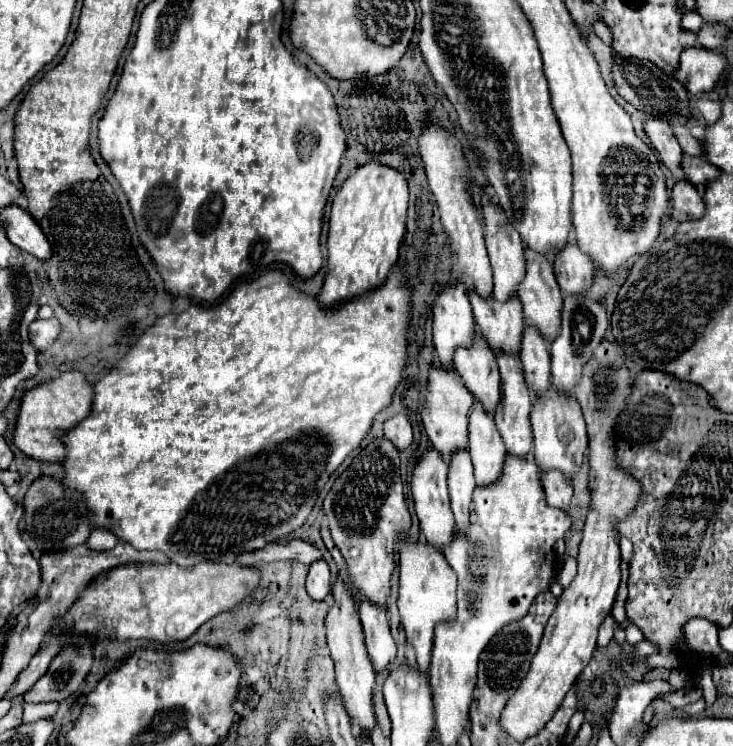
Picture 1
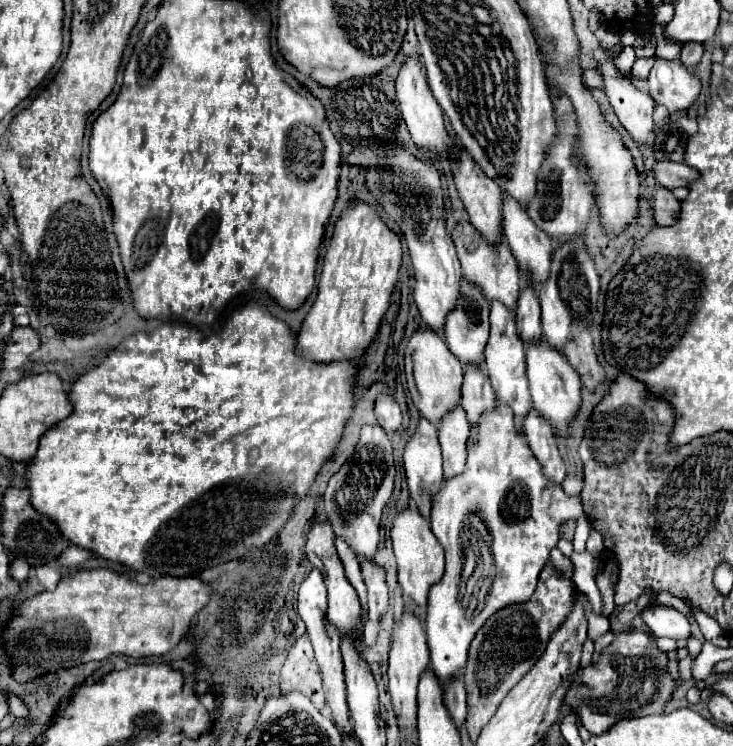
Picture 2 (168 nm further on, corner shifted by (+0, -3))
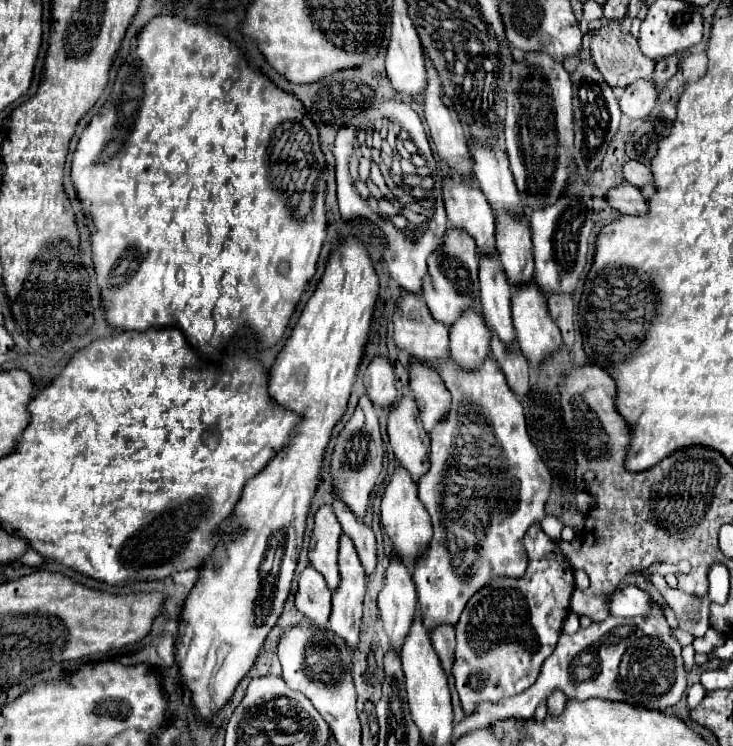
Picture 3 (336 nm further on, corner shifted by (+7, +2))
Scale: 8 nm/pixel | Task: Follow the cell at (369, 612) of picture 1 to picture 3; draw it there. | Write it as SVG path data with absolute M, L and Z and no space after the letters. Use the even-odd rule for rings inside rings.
M335 499L333 501L333 511L343 527L343 533L347 533L355 547L357 547L357 553L359 553L359 559L367 571L367 575L371 575L375 571L375 563L377 563L377 543L375 543L375 535L373 535L373 529L369 525L365 525L361 519L357 519L351 509L347 509L343 505L343 501Z

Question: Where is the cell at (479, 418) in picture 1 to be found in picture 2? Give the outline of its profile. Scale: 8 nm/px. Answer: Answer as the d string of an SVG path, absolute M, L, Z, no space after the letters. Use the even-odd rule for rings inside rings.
M466 366L462 384L462 408L466 410L468 422L472 426L478 426L478 418L482 418L484 412L494 410L494 406L496 406L496 396L488 374L480 368Z

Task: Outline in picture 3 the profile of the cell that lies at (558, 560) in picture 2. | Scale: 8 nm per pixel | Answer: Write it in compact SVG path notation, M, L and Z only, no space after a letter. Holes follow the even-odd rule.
M547 515L547 517L543 517L543 521L541 521L541 527L543 527L543 531L551 537L551 539L559 539L559 535L561 535L561 529L565 527L557 517L551 517L551 515Z

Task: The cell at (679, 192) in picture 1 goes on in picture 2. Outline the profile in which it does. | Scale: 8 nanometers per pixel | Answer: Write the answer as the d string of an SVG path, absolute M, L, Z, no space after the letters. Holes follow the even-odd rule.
M658 186L654 190L654 218L656 218L656 222L660 226L674 224L678 220L680 212L682 212L682 202L672 194L672 190Z

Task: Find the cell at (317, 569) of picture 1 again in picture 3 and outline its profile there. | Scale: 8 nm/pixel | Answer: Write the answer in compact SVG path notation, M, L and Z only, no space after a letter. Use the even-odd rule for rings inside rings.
M311 565L301 573L299 589L295 595L295 607L319 627L329 623L331 615L331 589L325 583L323 575L315 571Z

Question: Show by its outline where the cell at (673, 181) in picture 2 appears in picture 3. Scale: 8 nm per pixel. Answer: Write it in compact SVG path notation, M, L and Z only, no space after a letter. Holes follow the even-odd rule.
M627 161L623 165L623 177L625 177L625 183L631 183L631 185L637 185L637 187L643 187L643 185L649 185L653 179L651 179L651 169L639 161Z

